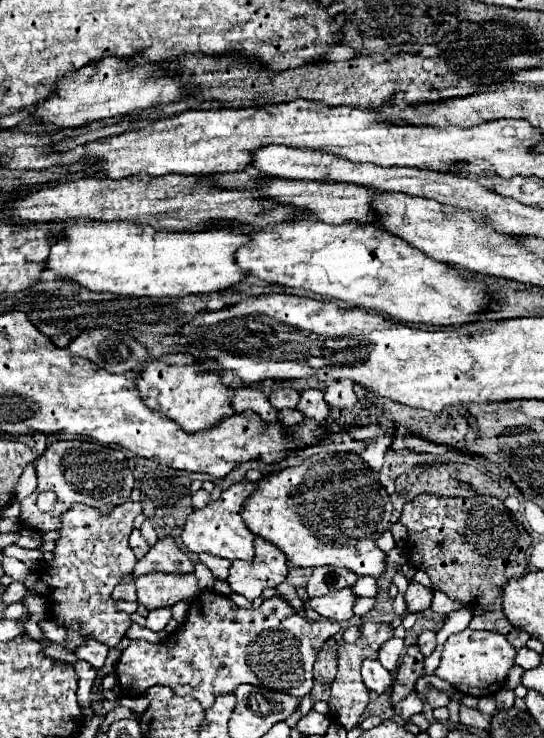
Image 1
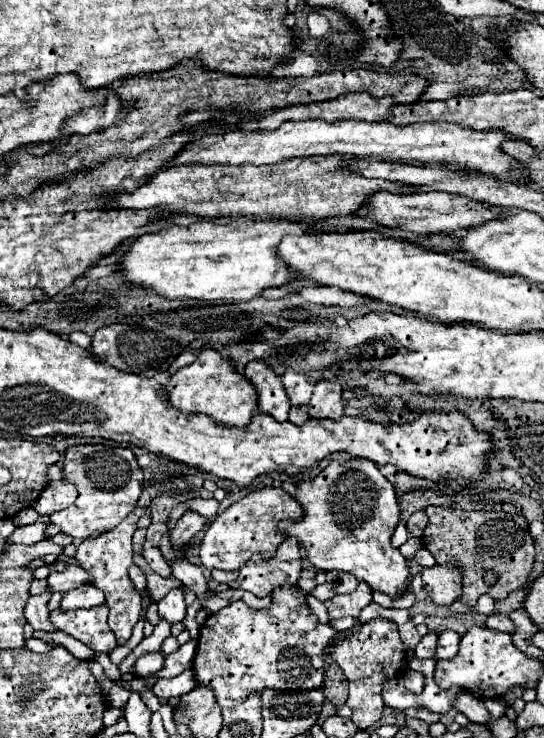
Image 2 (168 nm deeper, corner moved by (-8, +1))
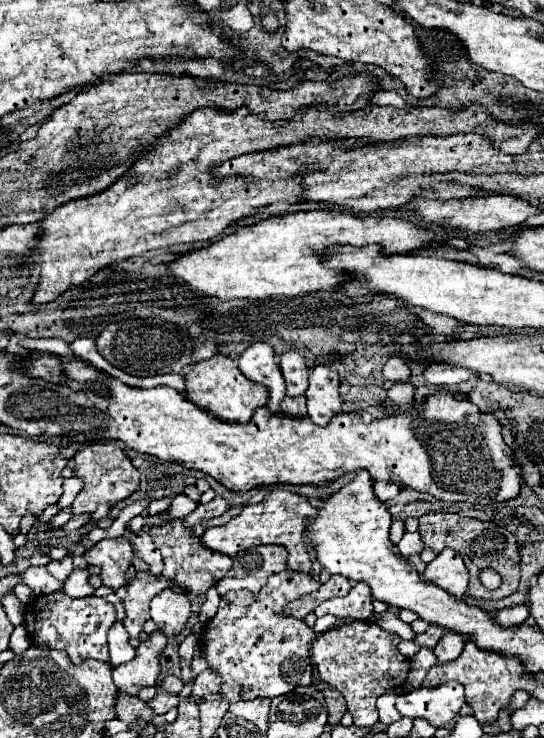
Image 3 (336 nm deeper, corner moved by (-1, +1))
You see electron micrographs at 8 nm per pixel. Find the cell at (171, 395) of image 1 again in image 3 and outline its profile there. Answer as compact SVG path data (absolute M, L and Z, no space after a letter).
M213 355L211 359L199 361L185 373L185 399L205 409L217 419L231 423L249 423L255 409L267 405L267 389L249 381L227 355Z

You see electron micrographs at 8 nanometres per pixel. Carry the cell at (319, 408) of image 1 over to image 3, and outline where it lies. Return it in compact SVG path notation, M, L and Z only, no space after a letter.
M317 365L309 377L307 397L307 417L325 427L339 411L341 411L341 397L339 397L339 377L335 371Z

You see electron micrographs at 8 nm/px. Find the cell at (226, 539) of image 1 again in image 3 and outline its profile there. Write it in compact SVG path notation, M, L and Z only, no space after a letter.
M273 489L271 493L265 495L261 503L255 505L245 505L237 517L233 517L229 523L211 527L207 533L201 537L201 545L229 555L235 559L239 551L245 551L249 547L261 545L261 543L273 543L273 545L283 545L289 551L289 569L299 571L299 573L311 573L311 561L309 553L305 547L305 517L315 517L317 509L301 495L285 491L285 489Z

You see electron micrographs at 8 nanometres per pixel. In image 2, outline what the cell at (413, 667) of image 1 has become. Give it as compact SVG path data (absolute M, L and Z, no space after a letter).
M430 631L422 637L422 641L416 645L414 649L414 655L418 659L426 659L426 657L434 657L436 655L436 643L438 643L438 633L436 631Z

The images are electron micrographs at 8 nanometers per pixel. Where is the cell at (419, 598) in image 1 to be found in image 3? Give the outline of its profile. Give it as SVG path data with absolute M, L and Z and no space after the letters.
M445 549L431 563L427 563L423 581L433 583L433 585L449 591L449 595L461 599L467 591L469 573L467 573L463 559L453 549Z

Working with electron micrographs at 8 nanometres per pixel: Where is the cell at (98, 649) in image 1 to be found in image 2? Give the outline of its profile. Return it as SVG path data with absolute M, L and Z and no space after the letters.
M106 605L90 609L54 609L50 613L50 623L54 629L76 637L96 653L110 653L116 647L114 633L110 631L106 619Z

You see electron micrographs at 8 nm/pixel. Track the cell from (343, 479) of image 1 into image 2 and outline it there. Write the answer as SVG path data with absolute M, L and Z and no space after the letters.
M352 459L350 465L332 461L316 479L308 479L296 485L296 499L304 509L304 519L298 523L280 523L280 531L296 537L306 547L310 563L320 571L346 571L358 581L368 583L374 591L382 591L390 597L402 597L410 585L410 567L398 549L390 545L390 537L400 521L400 509L392 483L380 473L376 463Z

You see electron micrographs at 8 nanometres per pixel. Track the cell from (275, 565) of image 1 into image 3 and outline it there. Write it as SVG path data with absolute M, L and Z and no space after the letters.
M257 545L239 553L229 573L215 587L219 595L237 589L257 593L269 575L281 571L287 571L287 549L279 545Z

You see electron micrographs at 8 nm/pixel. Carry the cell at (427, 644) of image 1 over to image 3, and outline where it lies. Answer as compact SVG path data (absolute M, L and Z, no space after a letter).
M449 631L449 633L445 633L445 635L441 637L441 641L435 645L433 651L435 651L439 663L447 663L447 661L453 661L453 659L457 659L457 657L461 655L463 645L465 645L463 637L461 637L459 633Z

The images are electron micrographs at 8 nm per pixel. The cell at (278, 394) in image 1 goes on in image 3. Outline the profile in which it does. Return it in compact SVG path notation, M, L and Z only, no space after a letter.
M287 351L281 355L281 373L285 377L289 397L305 395L309 371L305 365L305 357L299 351Z

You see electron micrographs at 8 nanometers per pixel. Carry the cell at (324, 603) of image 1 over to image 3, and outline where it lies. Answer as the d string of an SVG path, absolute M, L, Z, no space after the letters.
M357 583L345 597L339 599L329 599L325 603L321 603L315 609L315 615L335 615L335 617L349 617L349 619L369 619L373 613L373 605L371 605L373 597L371 597L371 589L365 583Z

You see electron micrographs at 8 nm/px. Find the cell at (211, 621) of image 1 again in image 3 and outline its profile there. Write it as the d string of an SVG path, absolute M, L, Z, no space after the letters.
M283 571L269 577L267 585L253 595L251 591L229 591L221 597L217 615L205 625L201 649L209 663L209 669L221 679L219 695L229 703L255 697L277 697L293 691L301 685L311 685L311 653L309 643L317 637L315 631L293 615L285 615L283 609L293 599L319 589L319 581L311 575L297 571Z

